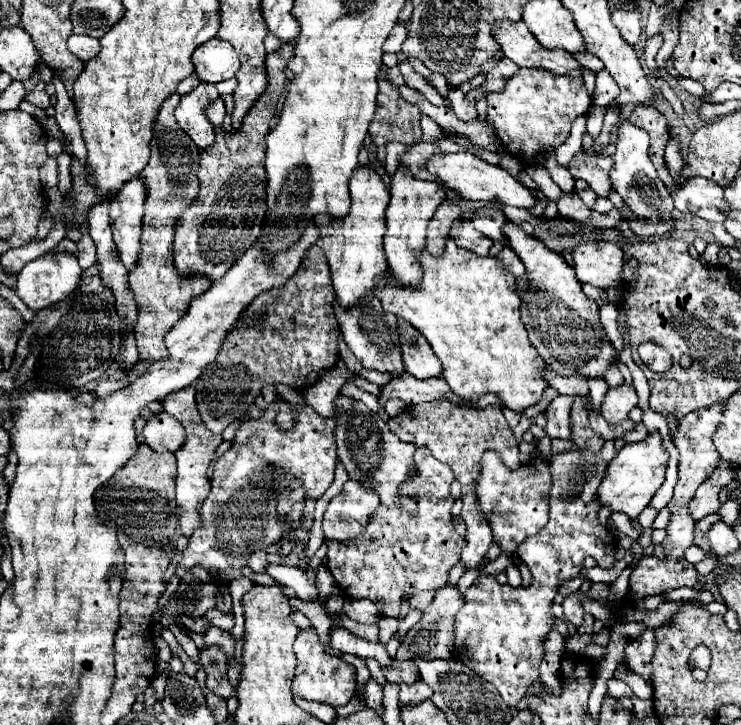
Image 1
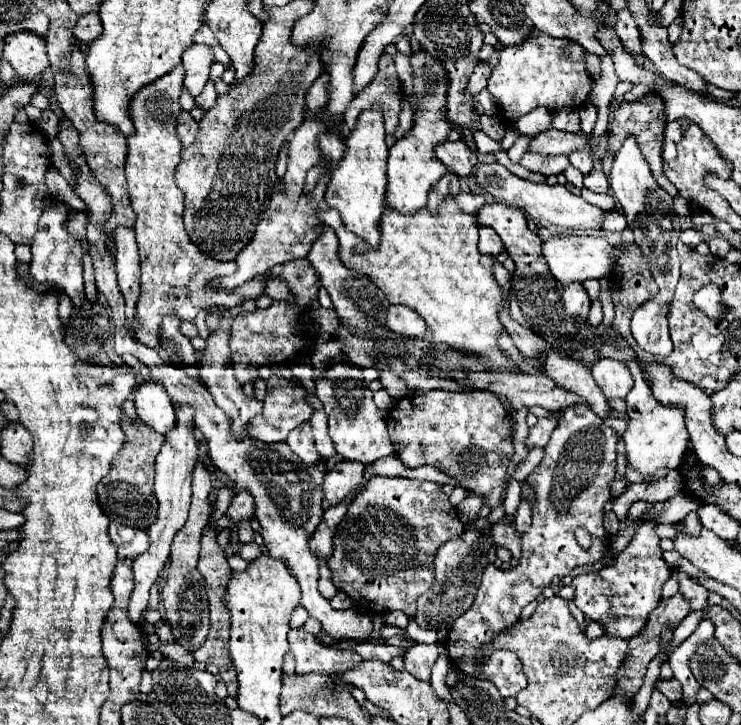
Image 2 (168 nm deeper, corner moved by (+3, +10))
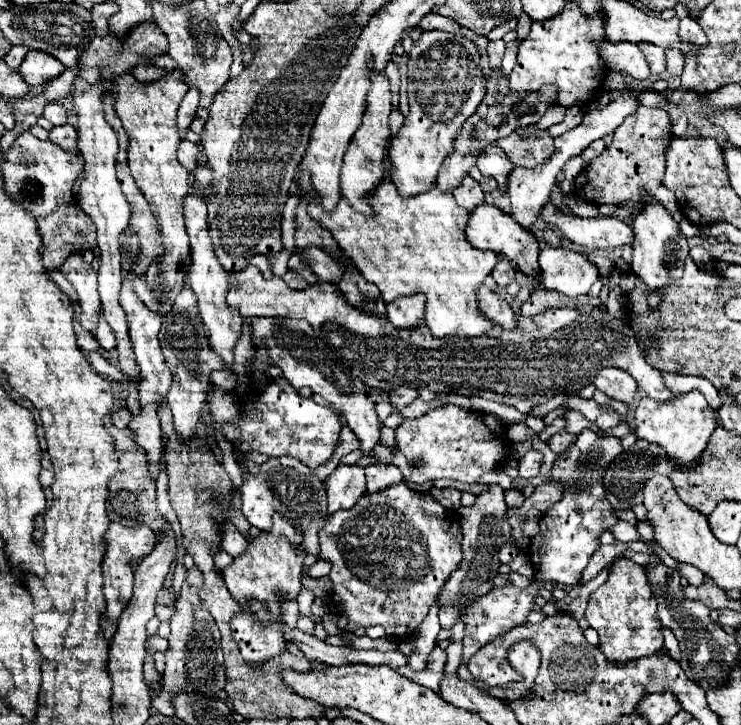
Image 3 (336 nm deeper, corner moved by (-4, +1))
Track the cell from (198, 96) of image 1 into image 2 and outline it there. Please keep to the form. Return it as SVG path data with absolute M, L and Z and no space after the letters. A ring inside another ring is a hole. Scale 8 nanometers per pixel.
M181 112L177 120L177 136L181 140L181 146L191 146L191 142L197 138L199 128L197 122L191 118L189 112Z

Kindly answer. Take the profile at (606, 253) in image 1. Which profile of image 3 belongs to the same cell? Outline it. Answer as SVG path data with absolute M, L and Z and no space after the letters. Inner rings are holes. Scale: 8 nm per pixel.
M546 247L540 251L542 283L550 291L566 297L580 297L598 281L598 267L582 253L566 247Z

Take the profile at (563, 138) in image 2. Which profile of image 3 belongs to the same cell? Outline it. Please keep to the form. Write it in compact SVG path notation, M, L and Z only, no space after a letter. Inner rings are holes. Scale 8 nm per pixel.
M516 129L508 137L498 139L496 145L504 149L504 153L508 155L508 159L512 159L514 165L522 165L528 169L548 159L548 155L552 155L554 151L554 143L548 131L530 133L524 129Z

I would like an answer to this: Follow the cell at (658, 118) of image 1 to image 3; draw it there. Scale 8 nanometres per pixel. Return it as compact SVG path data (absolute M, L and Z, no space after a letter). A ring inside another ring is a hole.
M638 107L634 115L624 119L620 127L614 131L614 141L604 149L600 157L596 157L576 179L576 195L584 201L594 203L622 203L636 201L640 191L648 191L656 197L670 213L678 211L676 197L662 185L664 179L664 159L666 147L672 141L672 123L664 109Z

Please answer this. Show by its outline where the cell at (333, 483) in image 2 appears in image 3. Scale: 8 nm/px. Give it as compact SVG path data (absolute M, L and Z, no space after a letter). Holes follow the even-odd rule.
M338 465L324 485L328 495L328 513L350 509L366 491L364 469L358 465Z

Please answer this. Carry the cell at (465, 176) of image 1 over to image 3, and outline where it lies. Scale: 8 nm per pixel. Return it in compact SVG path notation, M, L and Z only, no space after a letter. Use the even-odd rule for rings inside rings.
M544 205L540 217L552 229L560 231L568 241L588 249L614 249L632 243L632 229L618 217L578 217L568 215L554 205Z

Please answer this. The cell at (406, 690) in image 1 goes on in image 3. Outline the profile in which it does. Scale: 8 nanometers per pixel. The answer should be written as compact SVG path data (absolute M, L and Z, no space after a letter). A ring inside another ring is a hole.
M434 647L434 651L430 653L430 659L426 663L426 671L438 671L438 673L442 673L444 663L446 663L446 651L440 649L440 647Z

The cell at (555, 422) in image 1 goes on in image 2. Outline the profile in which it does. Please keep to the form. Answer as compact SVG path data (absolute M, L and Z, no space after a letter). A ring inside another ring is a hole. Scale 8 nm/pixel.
M541 418L535 428L529 428L529 436L525 438L525 446L527 448L535 448L535 446L545 446L545 442L549 440L551 432L557 426L557 418Z

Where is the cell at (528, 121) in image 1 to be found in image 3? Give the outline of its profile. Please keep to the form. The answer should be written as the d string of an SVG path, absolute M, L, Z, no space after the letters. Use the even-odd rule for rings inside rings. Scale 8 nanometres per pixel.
M566 3L556 19L532 23L528 37L518 45L516 65L510 75L510 89L524 93L538 93L542 85L556 85L556 103L560 107L584 107L602 85L606 75L604 61L596 51L596 43L604 39L600 19L584 19L574 3Z

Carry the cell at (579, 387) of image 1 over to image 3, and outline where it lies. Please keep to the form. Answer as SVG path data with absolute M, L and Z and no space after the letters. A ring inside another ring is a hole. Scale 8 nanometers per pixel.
M488 287L480 289L480 309L494 319L500 327L504 327L506 331L514 331L518 329L516 325L516 313L512 311L512 307L494 291L490 291Z

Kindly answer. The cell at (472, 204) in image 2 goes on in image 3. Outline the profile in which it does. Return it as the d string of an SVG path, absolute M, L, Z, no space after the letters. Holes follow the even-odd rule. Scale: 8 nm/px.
M470 175L464 177L462 185L456 187L452 191L452 195L460 203L460 207L464 207L468 211L474 211L480 203L484 203L484 191L482 191L482 187Z

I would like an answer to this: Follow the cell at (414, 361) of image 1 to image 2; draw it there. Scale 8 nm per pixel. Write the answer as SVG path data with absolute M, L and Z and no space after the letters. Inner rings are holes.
M389 306L387 326L393 332L407 338L423 338L425 334L423 318L415 310L409 310L407 306Z

